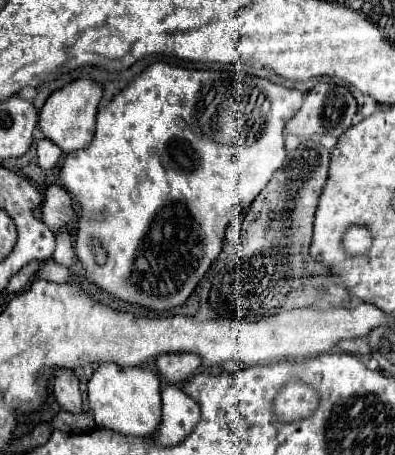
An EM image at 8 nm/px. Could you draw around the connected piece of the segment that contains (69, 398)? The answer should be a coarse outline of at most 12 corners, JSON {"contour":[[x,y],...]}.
{"contour":[[55,369],[53,393],[63,409],[81,411],[73,371]]}

